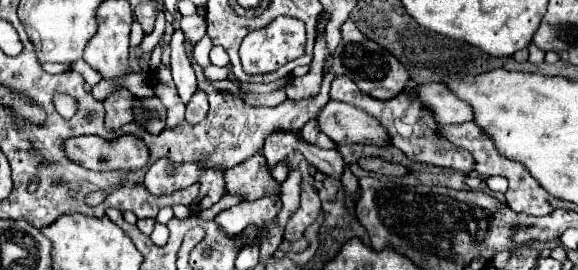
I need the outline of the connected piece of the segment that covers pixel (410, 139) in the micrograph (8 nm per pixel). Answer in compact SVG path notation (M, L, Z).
M337 77L331 83L331 99L351 103L355 107L365 109L373 117L377 117L391 131L393 147L401 149L409 159L413 159L417 163L449 167L449 169L455 169L455 171L465 171L465 173L469 173L473 169L471 153L467 153L461 147L449 145L449 141L445 141L445 137L441 137L437 119L429 113L429 109L425 109L425 105L421 105L419 99L413 99L409 93L399 93L391 101L377 101L377 99L361 93L361 89L357 89L357 85L349 77Z

